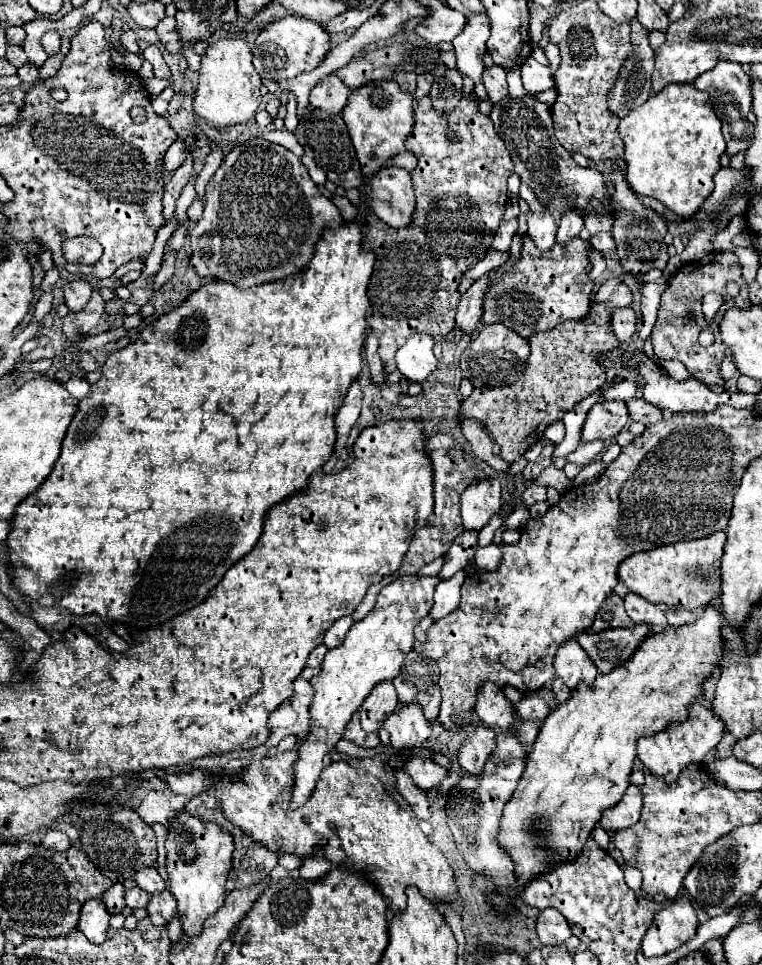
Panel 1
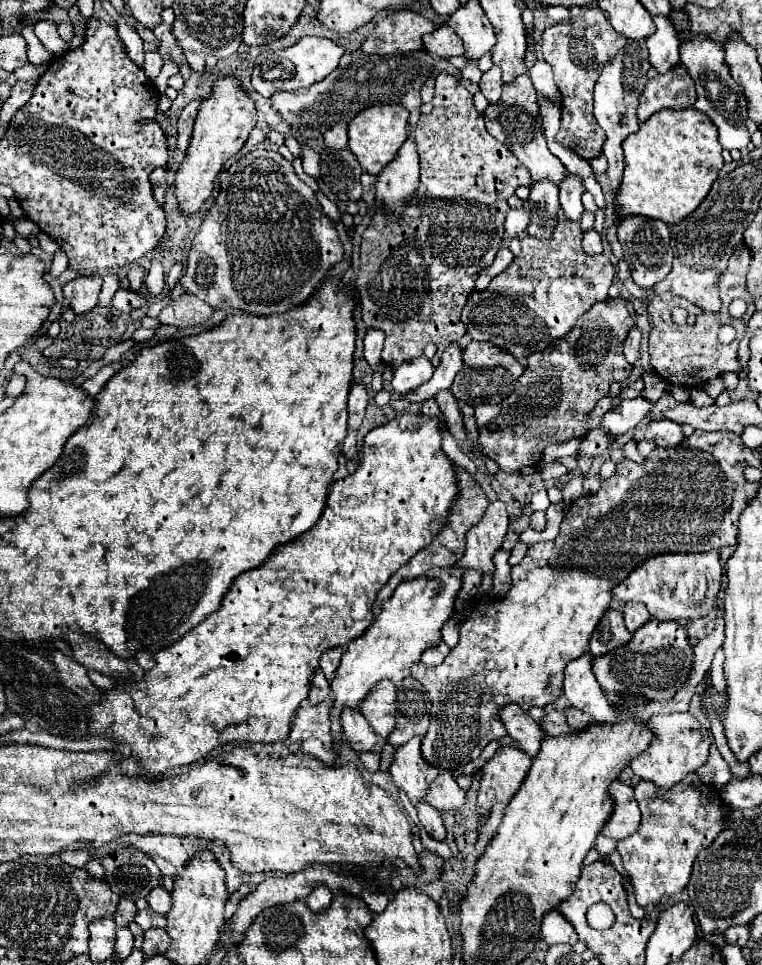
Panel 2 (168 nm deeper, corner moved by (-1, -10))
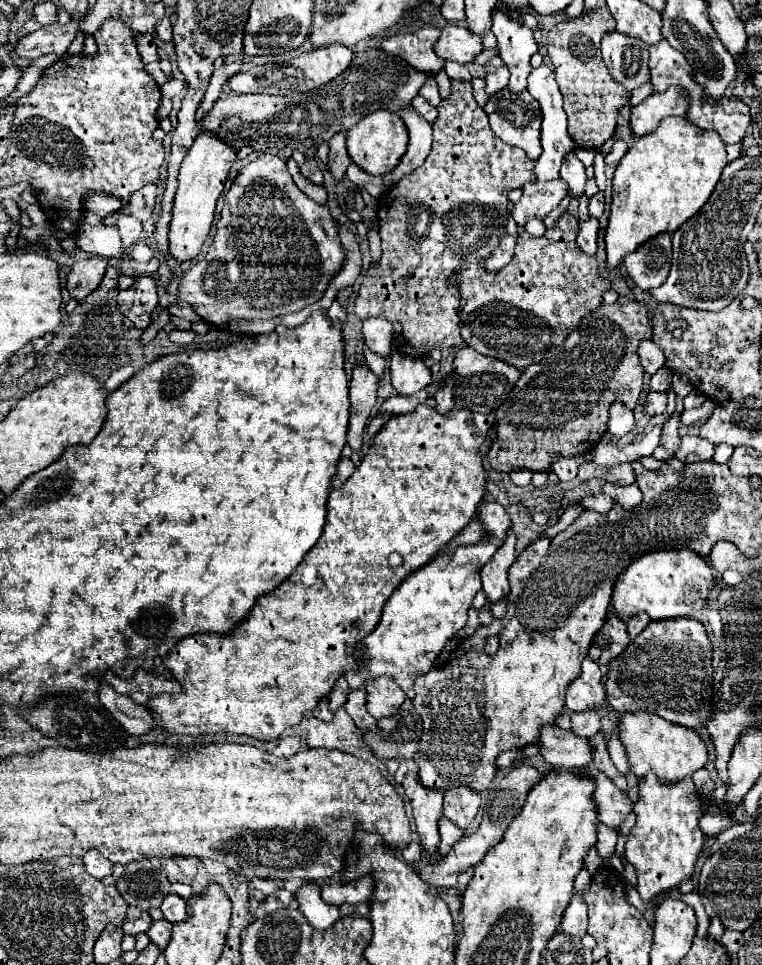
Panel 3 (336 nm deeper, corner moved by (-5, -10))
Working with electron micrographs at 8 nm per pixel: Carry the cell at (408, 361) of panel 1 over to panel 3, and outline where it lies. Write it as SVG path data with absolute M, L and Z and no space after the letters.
M399 352L391 354L391 384L397 394L411 396L429 386L433 374L421 358L411 358Z

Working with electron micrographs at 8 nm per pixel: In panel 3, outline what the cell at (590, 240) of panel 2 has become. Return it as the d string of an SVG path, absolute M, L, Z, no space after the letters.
M589 218L587 222L579 224L579 236L577 236L577 244L583 252L587 252L589 256L593 256L597 252L597 234L599 234L599 220Z

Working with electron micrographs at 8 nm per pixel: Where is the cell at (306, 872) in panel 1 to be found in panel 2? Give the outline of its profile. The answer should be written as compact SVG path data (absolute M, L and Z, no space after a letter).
M317 886L317 888L305 898L305 904L307 904L313 912L323 912L325 908L329 908L331 900L333 900L331 890L325 888L325 886Z

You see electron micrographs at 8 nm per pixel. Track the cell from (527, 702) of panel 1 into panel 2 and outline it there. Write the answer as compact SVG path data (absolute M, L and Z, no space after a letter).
M559 710L549 712L549 714L543 718L541 726L543 726L543 730L545 730L549 736L563 736L563 734L567 734L567 732L571 730L569 724L567 724L565 714L559 712Z

